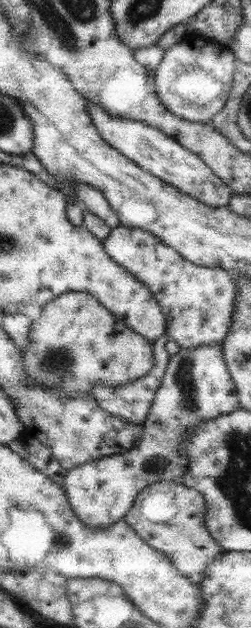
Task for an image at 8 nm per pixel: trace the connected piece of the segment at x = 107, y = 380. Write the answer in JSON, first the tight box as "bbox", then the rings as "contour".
{"bbox":[22,292,154,398],"contour":[[[64,292],[47,302],[40,314],[40,318],[35,321],[31,321],[30,327],[30,343],[28,347],[22,352],[22,364],[24,364],[24,372],[26,372],[26,378],[28,378],[28,384],[30,386],[44,386],[44,388],[54,388],[58,390],[59,394],[65,398],[77,398],[84,397],[85,395],[92,395],[92,388],[96,384],[101,383],[102,386],[120,386],[120,384],[128,384],[140,376],[146,376],[152,368],[154,368],[154,351],[152,351],[153,341],[145,339],[144,336],[136,333],[132,330],[122,319],[116,318],[111,311],[109,311],[103,304],[100,304],[99,300],[96,300],[95,296],[88,292]]]}

